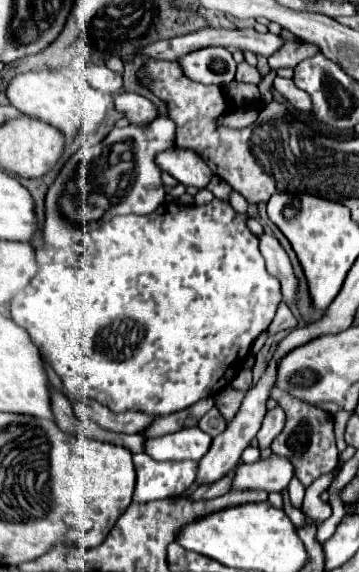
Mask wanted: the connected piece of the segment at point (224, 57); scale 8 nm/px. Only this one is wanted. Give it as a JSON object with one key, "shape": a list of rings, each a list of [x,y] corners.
{"shape":[[[220,46],[194,50],[184,58],[180,58],[178,62],[180,62],[180,68],[184,70],[184,76],[202,84],[226,86],[234,80],[234,74],[236,74],[236,62],[232,54]]]}

